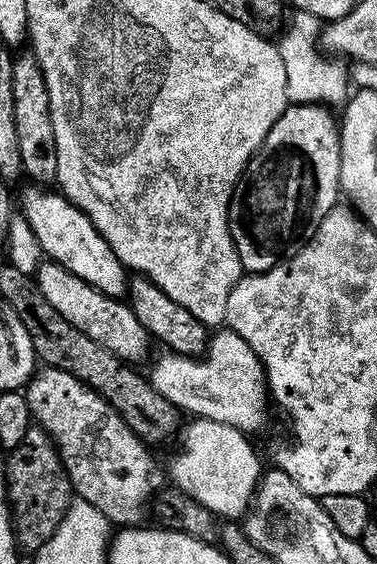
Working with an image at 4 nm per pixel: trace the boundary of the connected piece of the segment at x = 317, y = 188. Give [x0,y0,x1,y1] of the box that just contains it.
[229,104,341,274]

